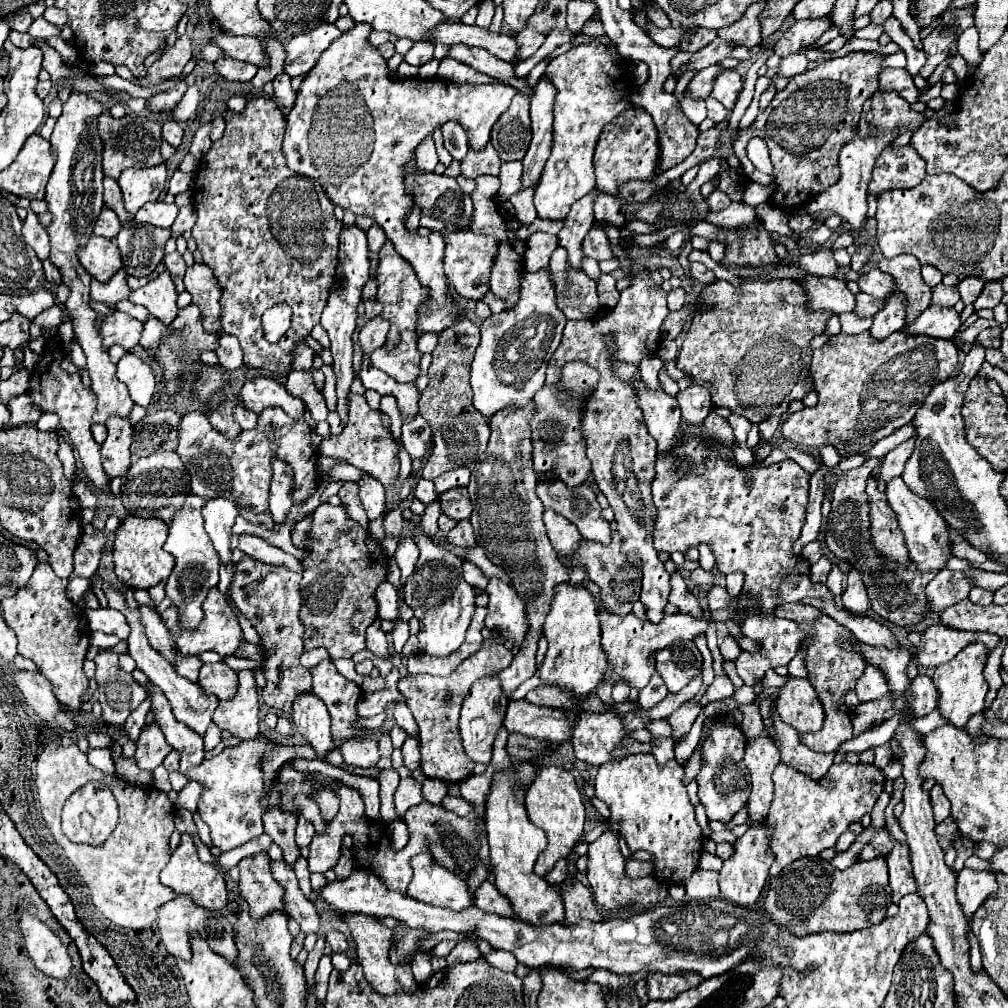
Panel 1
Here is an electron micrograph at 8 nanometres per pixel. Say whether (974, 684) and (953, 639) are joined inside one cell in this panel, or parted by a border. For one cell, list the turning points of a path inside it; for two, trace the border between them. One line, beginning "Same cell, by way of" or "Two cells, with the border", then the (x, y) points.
Two cells, with the border (934, 668), (943, 662), (948, 662), (963, 648), (971, 644), (984, 644), (988, 652)

